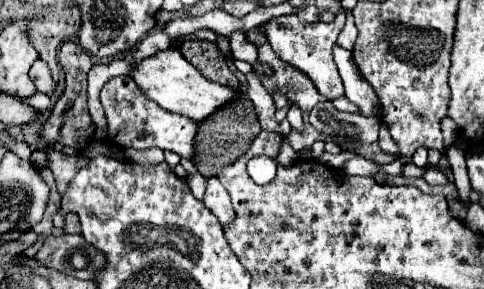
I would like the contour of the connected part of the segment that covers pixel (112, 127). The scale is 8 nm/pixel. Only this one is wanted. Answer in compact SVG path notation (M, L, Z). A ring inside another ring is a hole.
M117 76L111 78L103 90L101 90L101 104L107 114L109 122L109 140L113 144L125 146L125 148L161 148L161 150L173 150L181 158L193 156L193 138L197 132L197 124L187 118L173 112L163 110L149 98L145 98L135 82L129 76Z

